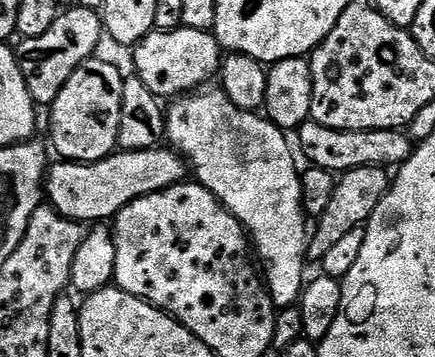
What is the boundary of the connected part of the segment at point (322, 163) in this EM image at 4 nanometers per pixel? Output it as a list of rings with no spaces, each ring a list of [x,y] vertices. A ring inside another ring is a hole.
[[[311,119],[305,121],[304,124],[300,126],[298,130],[298,136],[300,136],[300,149],[298,145],[299,156],[303,158],[303,160],[305,157],[305,159],[308,160],[307,164],[309,166],[318,169],[328,169],[329,171],[331,171],[331,173],[337,175],[345,173],[346,171],[350,171],[351,169],[357,169],[358,167],[370,167],[371,165],[379,165],[381,167],[399,167],[403,165],[405,161],[408,161],[410,159],[410,155],[412,154],[412,150],[414,148],[414,142],[412,138],[408,136],[407,132],[398,129],[367,129],[366,131],[338,131],[337,129],[331,129],[330,127],[322,127],[317,121],[313,121]]]

